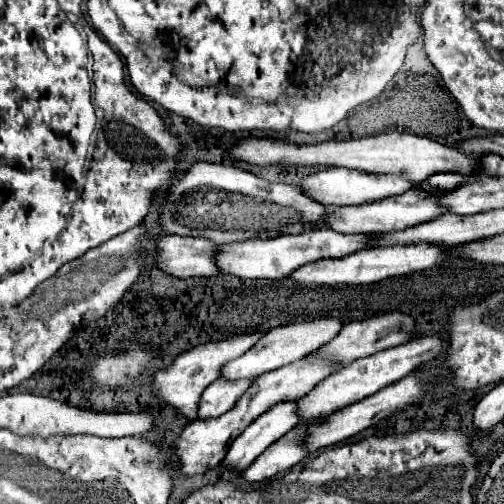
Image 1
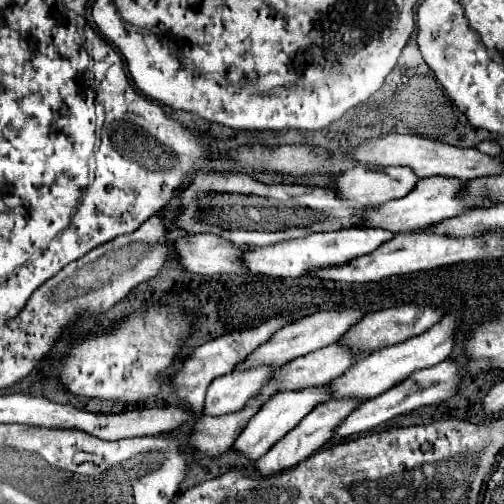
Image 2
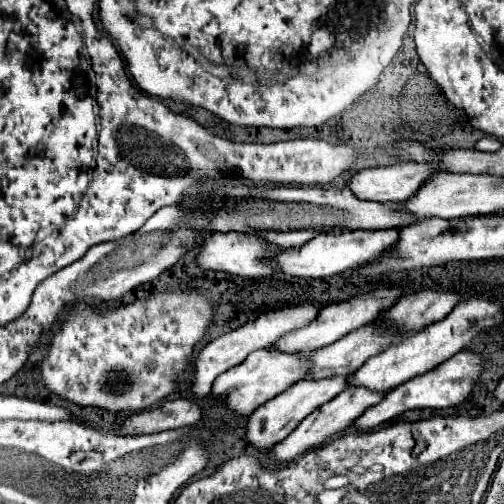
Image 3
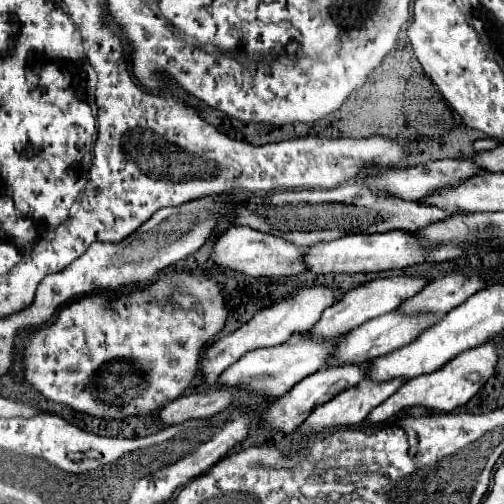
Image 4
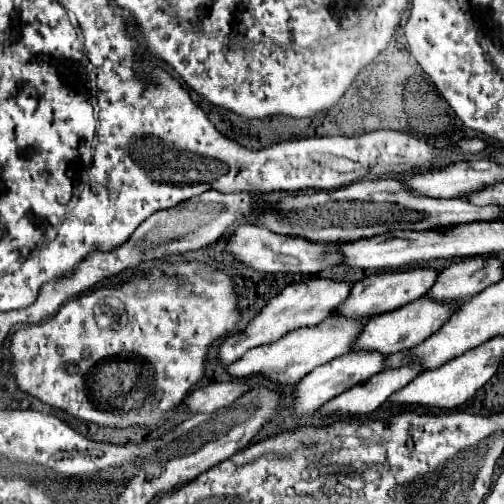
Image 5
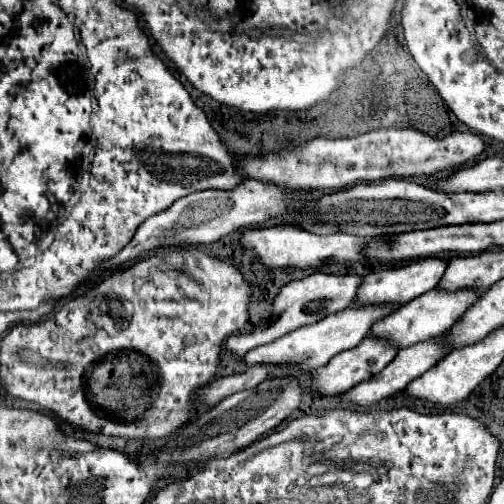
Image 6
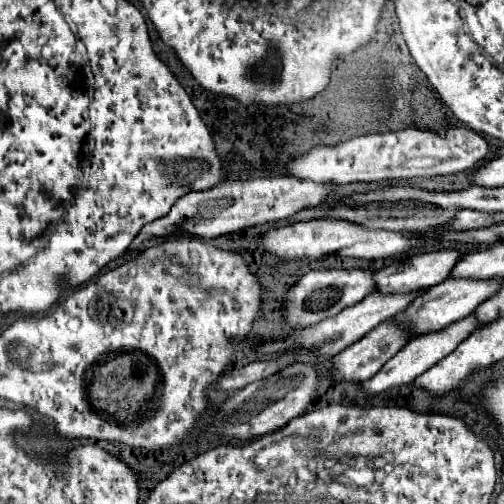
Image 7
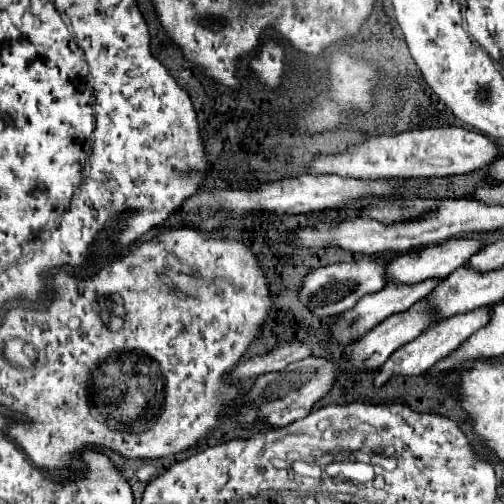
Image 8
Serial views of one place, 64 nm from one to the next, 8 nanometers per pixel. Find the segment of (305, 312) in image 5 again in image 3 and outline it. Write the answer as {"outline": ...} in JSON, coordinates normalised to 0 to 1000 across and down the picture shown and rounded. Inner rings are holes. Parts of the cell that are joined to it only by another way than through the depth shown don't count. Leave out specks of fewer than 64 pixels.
{"outline":[[[603,599],[603,603],[583,603],[575,611],[556,611],[556,615],[544,615],[544,619],[532,619],[532,623],[520,623],[512,627],[504,639],[492,639],[444,667],[433,667],[429,675],[413,679],[401,698],[393,702],[393,710],[385,714],[385,734],[389,734],[389,746],[381,750],[381,778],[389,786],[413,786],[417,774],[421,774],[421,762],[429,754],[429,746],[437,746],[440,738],[448,738],[452,730],[476,722],[496,698],[504,694],[516,694],[516,690],[536,690],[540,683],[548,683],[548,675],[556,675],[560,667],[567,667],[571,659],[579,655],[591,655],[591,651],[603,651],[607,643],[615,643],[619,635],[627,635],[627,623],[635,619],[643,603],[639,599]]]}

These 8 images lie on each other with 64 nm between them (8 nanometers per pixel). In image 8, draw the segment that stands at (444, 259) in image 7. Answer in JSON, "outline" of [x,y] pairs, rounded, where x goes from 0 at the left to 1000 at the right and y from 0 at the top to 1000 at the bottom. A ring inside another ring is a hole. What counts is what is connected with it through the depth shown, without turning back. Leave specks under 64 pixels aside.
{"outline":[[[913,468],[913,472],[897,472],[885,476],[877,484],[861,484],[861,488],[845,488],[837,496],[817,496],[817,500],[802,500],[798,508],[786,508],[774,528],[770,528],[770,556],[774,560],[798,560],[798,563],[825,563],[837,560],[845,552],[885,552],[893,540],[901,540],[905,532],[929,524],[929,516],[960,488],[956,476],[948,472],[929,472],[929,468]]]}

